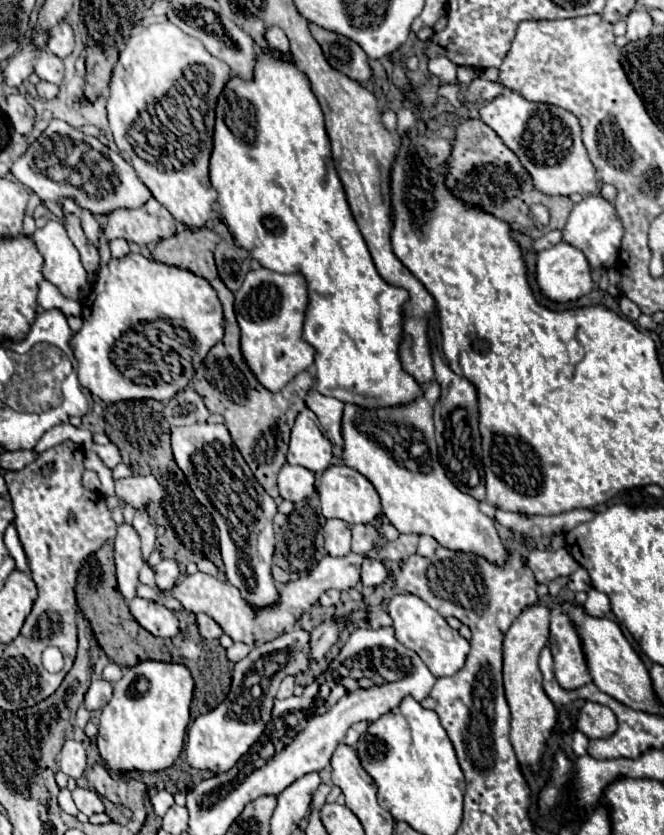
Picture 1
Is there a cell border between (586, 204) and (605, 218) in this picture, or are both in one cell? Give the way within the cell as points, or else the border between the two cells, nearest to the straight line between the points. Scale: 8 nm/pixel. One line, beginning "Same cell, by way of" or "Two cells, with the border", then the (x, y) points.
Same cell, by way of (596, 208)

